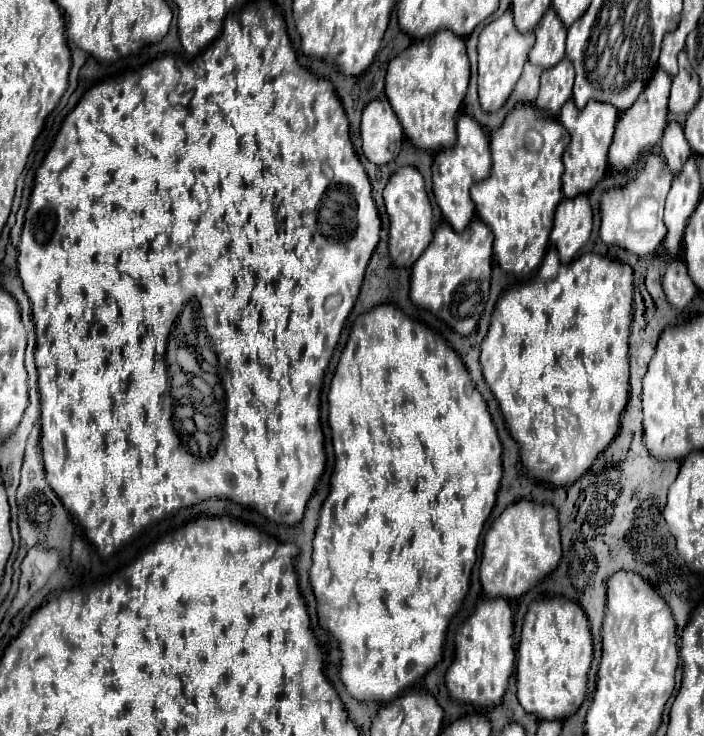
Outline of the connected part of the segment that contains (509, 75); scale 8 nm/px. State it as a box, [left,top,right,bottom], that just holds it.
[478,8,534,112]

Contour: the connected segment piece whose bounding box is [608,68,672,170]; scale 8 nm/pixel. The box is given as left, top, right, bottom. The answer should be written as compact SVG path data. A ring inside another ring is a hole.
M658 68L654 72L652 80L648 80L648 88L644 88L644 92L636 98L636 104L632 104L632 108L628 108L628 112L622 112L622 116L616 124L616 132L614 132L614 140L610 144L610 152L608 152L608 160L616 170L632 166L640 152L646 152L654 144L660 142L664 126L666 126L666 116L668 116L670 80L672 78L662 68Z

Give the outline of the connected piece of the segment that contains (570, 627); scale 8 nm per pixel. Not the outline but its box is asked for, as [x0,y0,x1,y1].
[516,596,592,720]

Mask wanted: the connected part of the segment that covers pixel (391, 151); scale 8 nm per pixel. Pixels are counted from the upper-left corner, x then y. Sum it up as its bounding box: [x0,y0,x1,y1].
[360,98,404,164]

